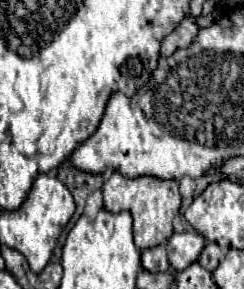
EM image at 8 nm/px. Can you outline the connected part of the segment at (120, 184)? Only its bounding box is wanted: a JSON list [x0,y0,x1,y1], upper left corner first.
[103,172,181,250]

